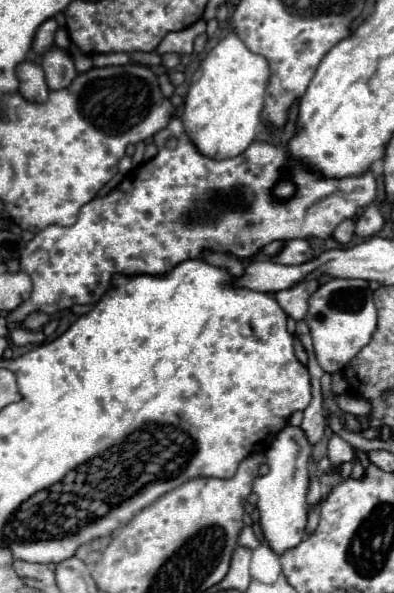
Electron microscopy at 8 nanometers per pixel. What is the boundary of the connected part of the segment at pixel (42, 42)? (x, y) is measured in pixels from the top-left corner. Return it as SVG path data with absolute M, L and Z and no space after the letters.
M47 19L47 21L37 29L37 35L35 35L35 41L33 41L33 51L35 51L37 55L43 55L45 51L49 51L49 47L55 47L55 43L53 43L55 31L57 31L55 19Z

